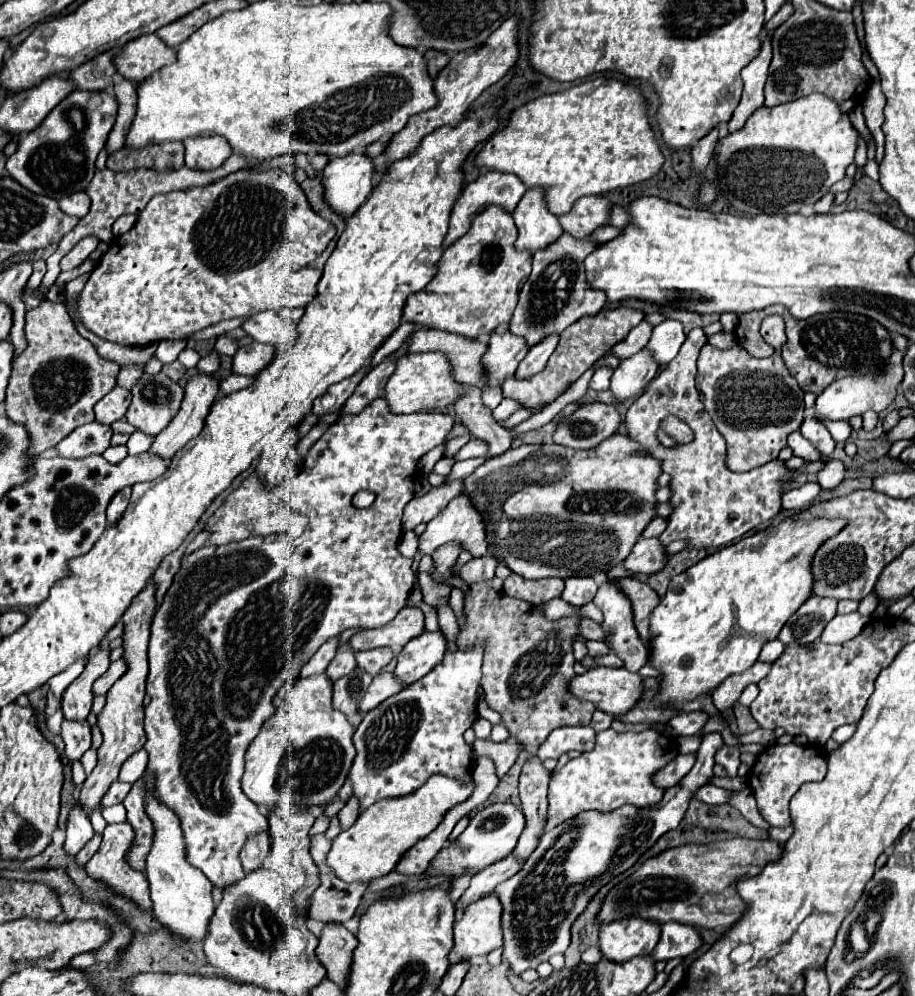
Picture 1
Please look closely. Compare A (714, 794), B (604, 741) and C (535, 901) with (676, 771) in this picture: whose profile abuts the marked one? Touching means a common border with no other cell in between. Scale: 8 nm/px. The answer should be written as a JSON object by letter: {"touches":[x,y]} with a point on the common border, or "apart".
{"A":"apart","B":{"touches":[658,770]},"C":{"touches":[685,775]}}

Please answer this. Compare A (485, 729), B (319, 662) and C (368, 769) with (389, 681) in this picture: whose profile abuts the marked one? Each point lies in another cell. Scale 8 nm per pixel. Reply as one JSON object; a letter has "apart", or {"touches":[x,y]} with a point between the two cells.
{"A":"apart","B":"apart","C":{"touches":[384,700]}}

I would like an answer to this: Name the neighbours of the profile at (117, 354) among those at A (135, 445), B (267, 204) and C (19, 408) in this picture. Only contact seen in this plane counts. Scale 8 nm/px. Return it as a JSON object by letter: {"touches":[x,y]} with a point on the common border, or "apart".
{"A":"apart","B":{"touches":[110,340]},"C":{"touches":[94,346]}}

